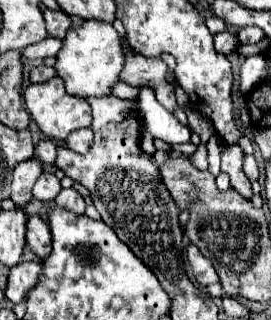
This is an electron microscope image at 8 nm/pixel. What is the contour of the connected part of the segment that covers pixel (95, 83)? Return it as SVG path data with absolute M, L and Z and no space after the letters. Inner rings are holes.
M85 20L81 24L73 24L65 34L63 48L55 58L55 74L63 78L67 94L79 98L109 94L111 84L119 80L119 72L125 60L117 30L113 28L113 24L99 20Z

